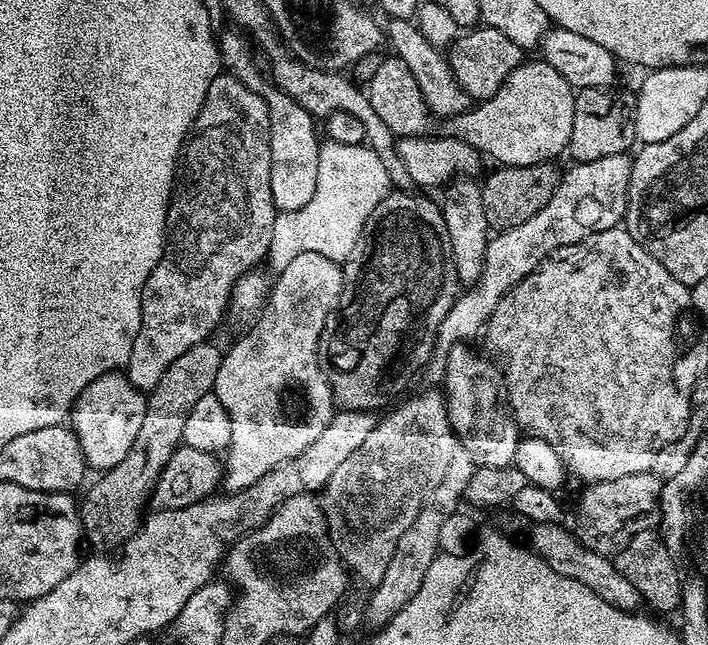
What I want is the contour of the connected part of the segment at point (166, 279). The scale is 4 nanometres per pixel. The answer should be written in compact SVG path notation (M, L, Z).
M231 74L218 75L214 78L214 82L210 82L210 90L206 90L206 102L198 114L196 127L189 135L182 149L182 159L178 164L178 175L172 190L172 200L168 204L168 238L164 242L164 253L158 262L158 266L154 266L150 278L146 278L146 286L142 290L138 338L134 338L134 350L130 354L126 365L128 379L141 392L147 394L152 391L154 386L158 386L158 378L162 378L162 374L166 374L166 369L169 368L170 362L174 362L174 358L186 354L186 350L190 350L190 346L198 346L211 337L208 335L219 326L224 312L226 316L229 311L232 287L247 272L253 271L259 265L256 264L259 260L261 263L267 257L277 215L274 198L270 194L270 134L268 133L268 107L266 102L257 92L247 88L237 76Z

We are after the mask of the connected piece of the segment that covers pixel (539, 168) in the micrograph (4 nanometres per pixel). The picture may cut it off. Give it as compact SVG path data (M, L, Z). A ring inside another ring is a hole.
M552 162L517 168L500 166L495 169L497 172L483 177L480 184L482 211L486 213L486 222L493 233L514 230L514 226L530 222L530 218L534 218L534 214L538 214L538 210L542 210L550 198L554 198L554 190L558 190L562 175L561 169L555 166Z

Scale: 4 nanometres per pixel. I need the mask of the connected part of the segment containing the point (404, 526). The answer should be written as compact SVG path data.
M424 391L428 392L413 400L405 399L393 407L387 413L389 416L381 419L370 432L370 438L366 438L366 442L362 442L362 446L358 446L358 450L354 450L354 454L350 454L350 458L330 474L330 482L324 484L318 496L328 522L330 540L342 563L355 579L357 577L372 588L380 584L398 540L414 524L424 504L433 499L432 491L443 482L444 475L452 466L452 459L456 454L458 456L458 441L448 421L445 393Z

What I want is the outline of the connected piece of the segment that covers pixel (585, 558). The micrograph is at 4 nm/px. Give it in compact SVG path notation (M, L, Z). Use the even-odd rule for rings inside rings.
M535 524L531 527L529 547L537 556L543 558L552 570L564 578L574 578L582 582L588 589L593 590L603 601L624 611L637 611L643 600L634 586L627 582L615 563L607 556L602 556L590 550L577 539L573 531L564 529L560 524Z

